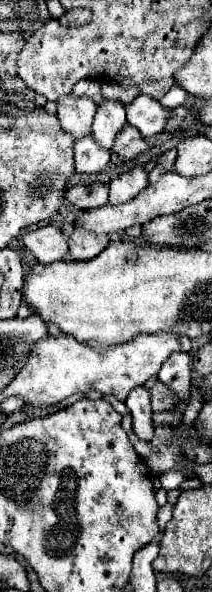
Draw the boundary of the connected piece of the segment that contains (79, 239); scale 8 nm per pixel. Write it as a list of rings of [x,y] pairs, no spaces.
[[[75,228],[69,238],[69,252],[73,260],[91,260],[109,244],[109,234],[95,234],[83,228]]]

